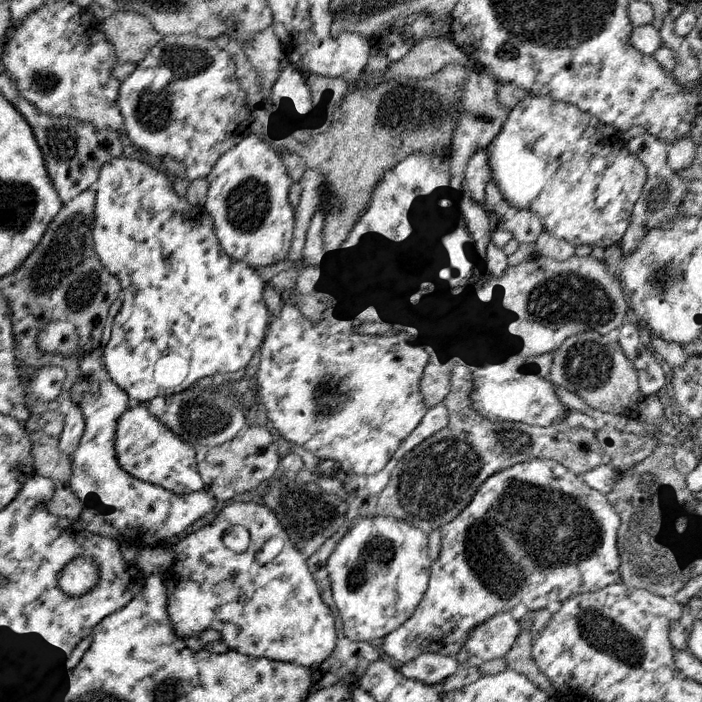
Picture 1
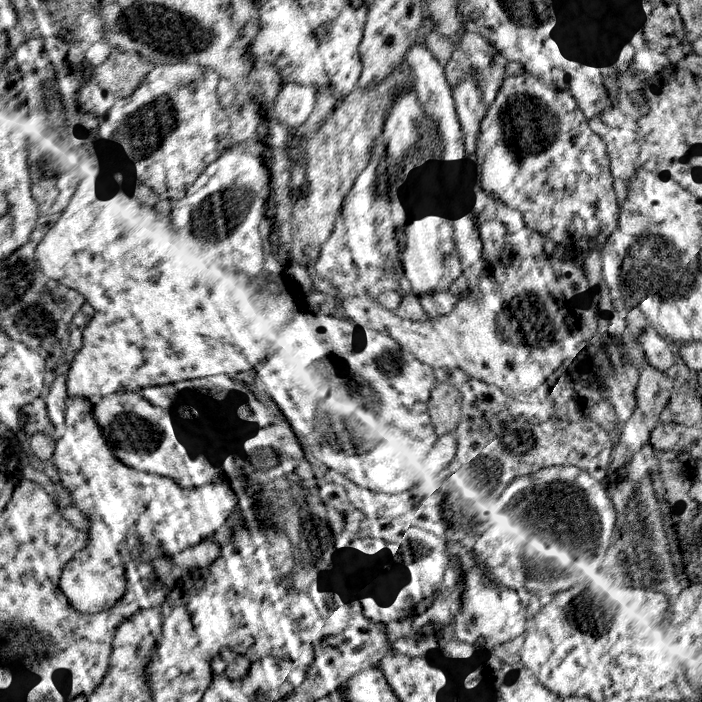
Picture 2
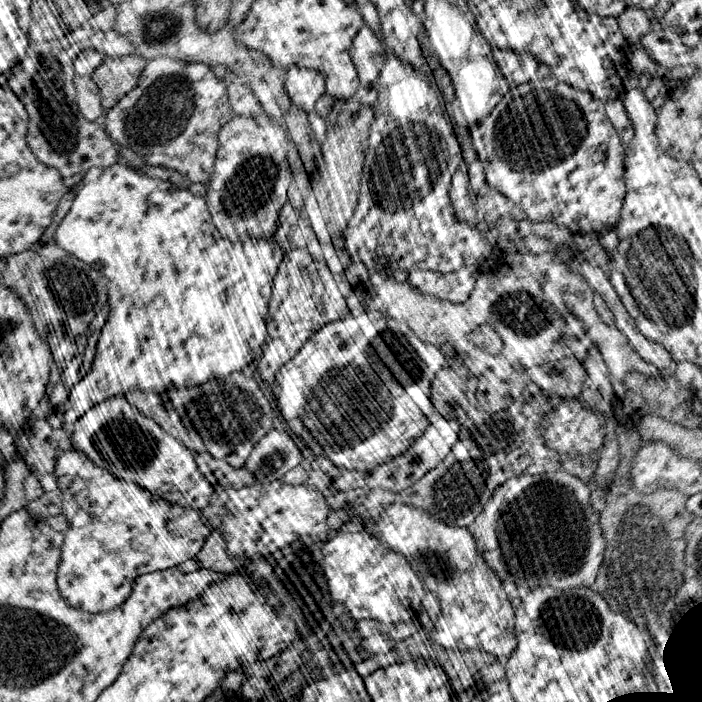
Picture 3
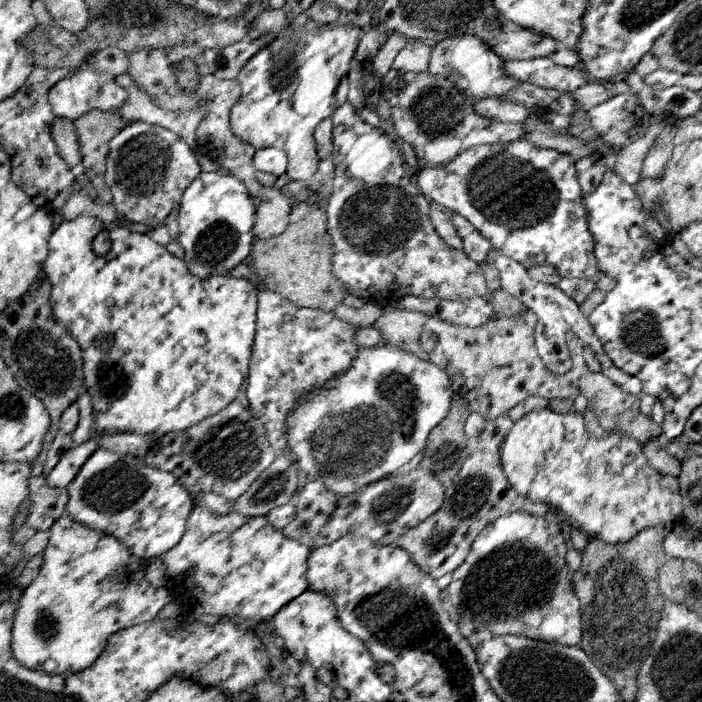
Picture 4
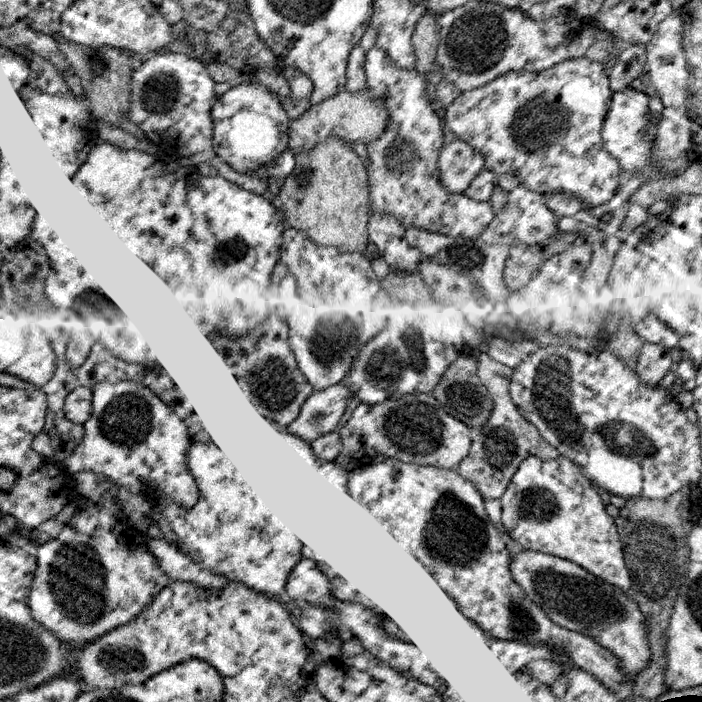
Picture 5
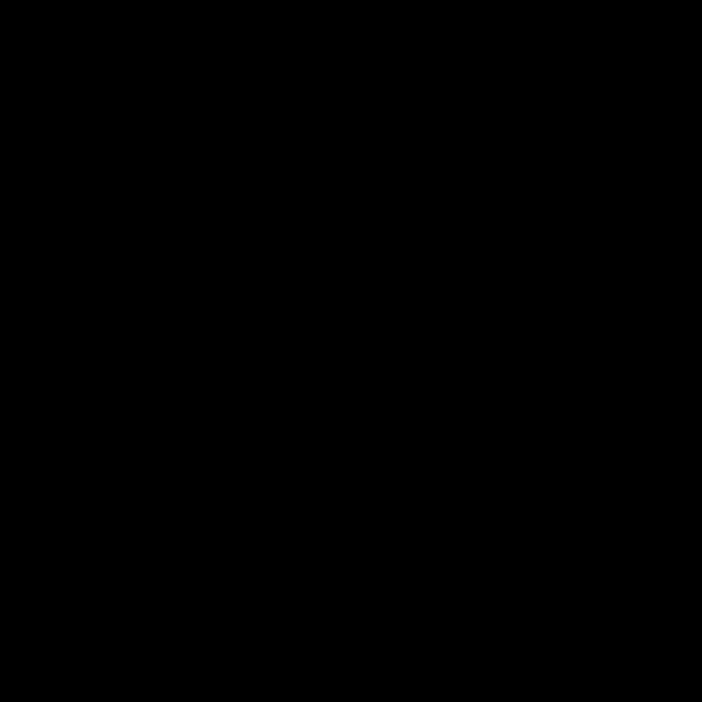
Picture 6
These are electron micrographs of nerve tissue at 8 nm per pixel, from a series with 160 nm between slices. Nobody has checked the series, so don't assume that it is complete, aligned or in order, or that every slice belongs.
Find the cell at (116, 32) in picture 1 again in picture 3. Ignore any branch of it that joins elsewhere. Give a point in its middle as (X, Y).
(117, 77)

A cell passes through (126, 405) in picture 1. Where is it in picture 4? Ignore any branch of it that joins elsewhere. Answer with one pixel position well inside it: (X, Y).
(87, 591)

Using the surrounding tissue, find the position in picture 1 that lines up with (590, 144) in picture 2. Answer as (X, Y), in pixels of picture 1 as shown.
(617, 147)

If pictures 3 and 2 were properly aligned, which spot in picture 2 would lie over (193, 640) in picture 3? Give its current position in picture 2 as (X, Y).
(192, 642)

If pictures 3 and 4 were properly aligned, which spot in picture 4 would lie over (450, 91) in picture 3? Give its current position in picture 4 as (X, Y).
(416, 153)

